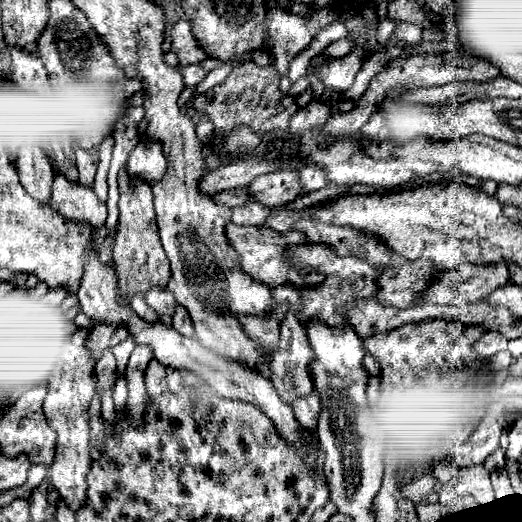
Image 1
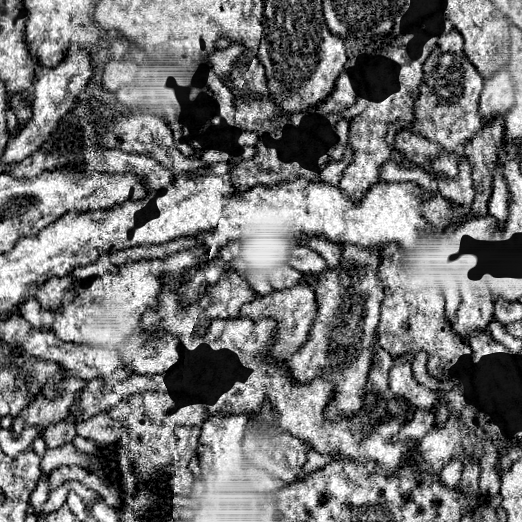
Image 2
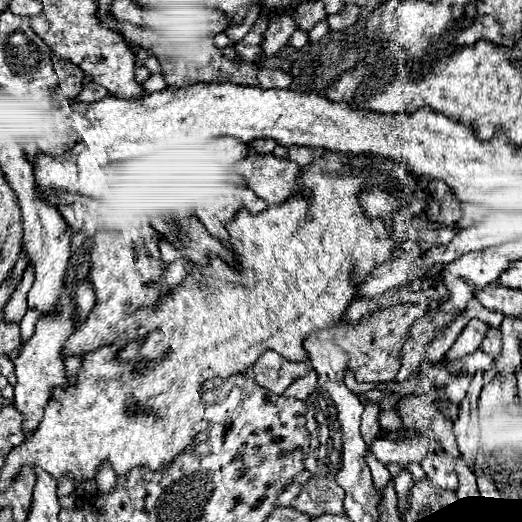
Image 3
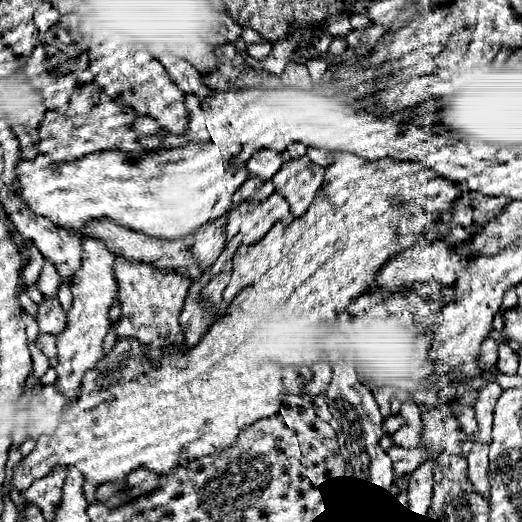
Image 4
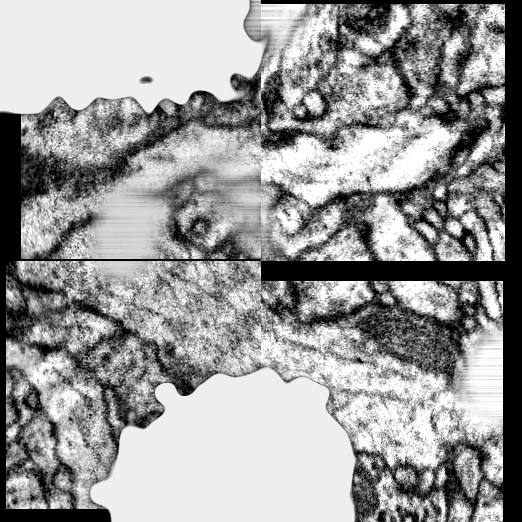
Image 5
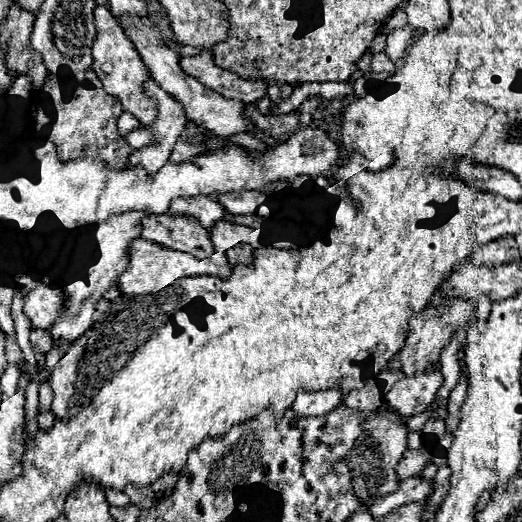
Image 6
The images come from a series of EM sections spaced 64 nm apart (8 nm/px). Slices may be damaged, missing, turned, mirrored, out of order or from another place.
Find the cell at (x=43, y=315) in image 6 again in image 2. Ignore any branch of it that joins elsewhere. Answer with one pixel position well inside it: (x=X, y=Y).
(x=519, y=330)

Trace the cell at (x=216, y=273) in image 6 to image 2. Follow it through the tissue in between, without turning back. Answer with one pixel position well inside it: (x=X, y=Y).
(x=412, y=321)

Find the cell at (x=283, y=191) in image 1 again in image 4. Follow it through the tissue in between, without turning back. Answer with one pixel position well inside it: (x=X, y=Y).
(x=267, y=163)

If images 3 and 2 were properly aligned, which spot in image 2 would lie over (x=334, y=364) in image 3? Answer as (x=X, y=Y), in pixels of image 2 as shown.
(x=210, y=455)

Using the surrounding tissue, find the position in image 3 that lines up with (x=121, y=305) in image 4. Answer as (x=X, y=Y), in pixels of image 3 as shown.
(x=100, y=291)

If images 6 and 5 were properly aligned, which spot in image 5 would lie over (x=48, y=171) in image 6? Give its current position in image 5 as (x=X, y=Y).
(x=406, y=131)

